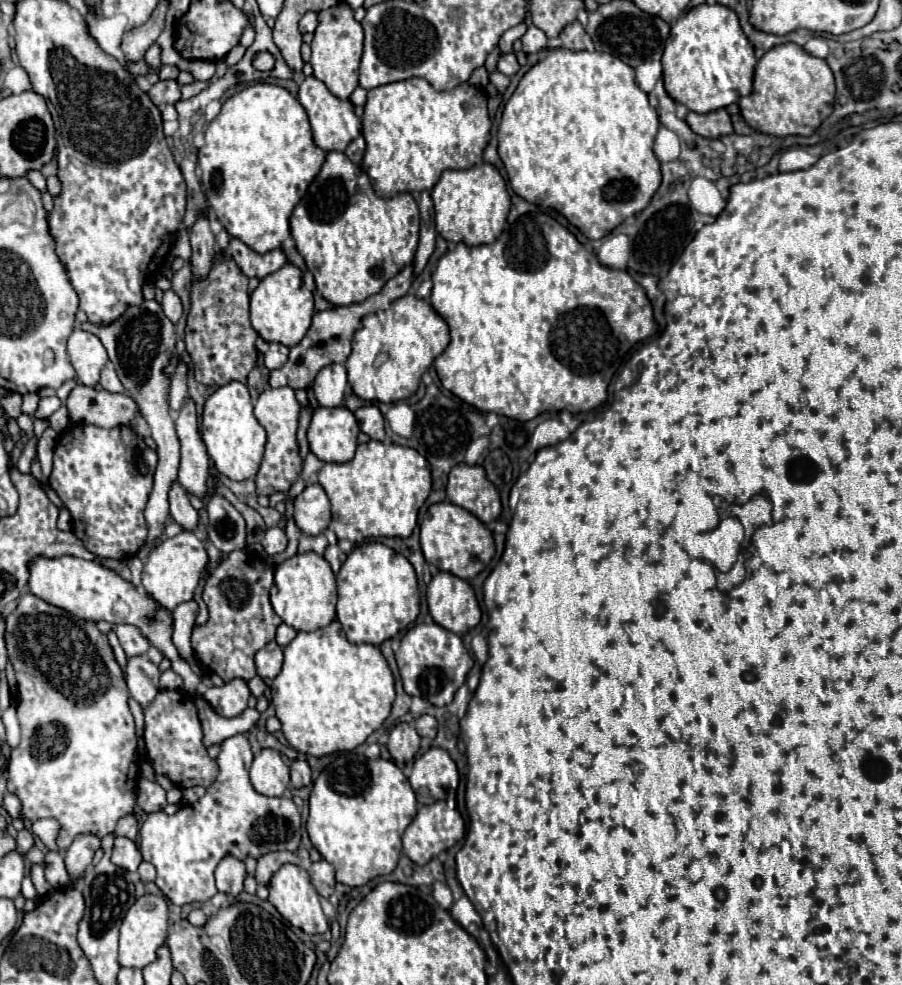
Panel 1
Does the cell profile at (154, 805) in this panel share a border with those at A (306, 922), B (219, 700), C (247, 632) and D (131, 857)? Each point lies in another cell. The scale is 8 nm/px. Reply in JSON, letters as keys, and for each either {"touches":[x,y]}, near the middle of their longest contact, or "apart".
{"A":"apart","B":"apart","C":"apart","D":"apart"}

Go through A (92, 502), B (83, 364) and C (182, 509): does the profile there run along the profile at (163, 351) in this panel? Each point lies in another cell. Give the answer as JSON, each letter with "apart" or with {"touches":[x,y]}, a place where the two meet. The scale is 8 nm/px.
{"A":{"touches":[148,497]},"B":{"touches":[100,341]},"C":{"touches":[168,499]}}

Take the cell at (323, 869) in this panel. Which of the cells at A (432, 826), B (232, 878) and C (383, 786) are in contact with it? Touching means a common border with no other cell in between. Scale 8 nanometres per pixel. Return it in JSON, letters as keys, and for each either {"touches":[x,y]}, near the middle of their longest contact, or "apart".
{"A":"apart","B":"apart","C":{"touches":[332,867]}}

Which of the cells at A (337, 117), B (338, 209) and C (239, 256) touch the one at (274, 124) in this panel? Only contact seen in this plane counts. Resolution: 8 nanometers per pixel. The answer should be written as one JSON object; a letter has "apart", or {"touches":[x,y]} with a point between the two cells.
{"A":{"touches":[310,125]},"B":{"touches":[305,193]},"C":{"touches":[253,249]}}

